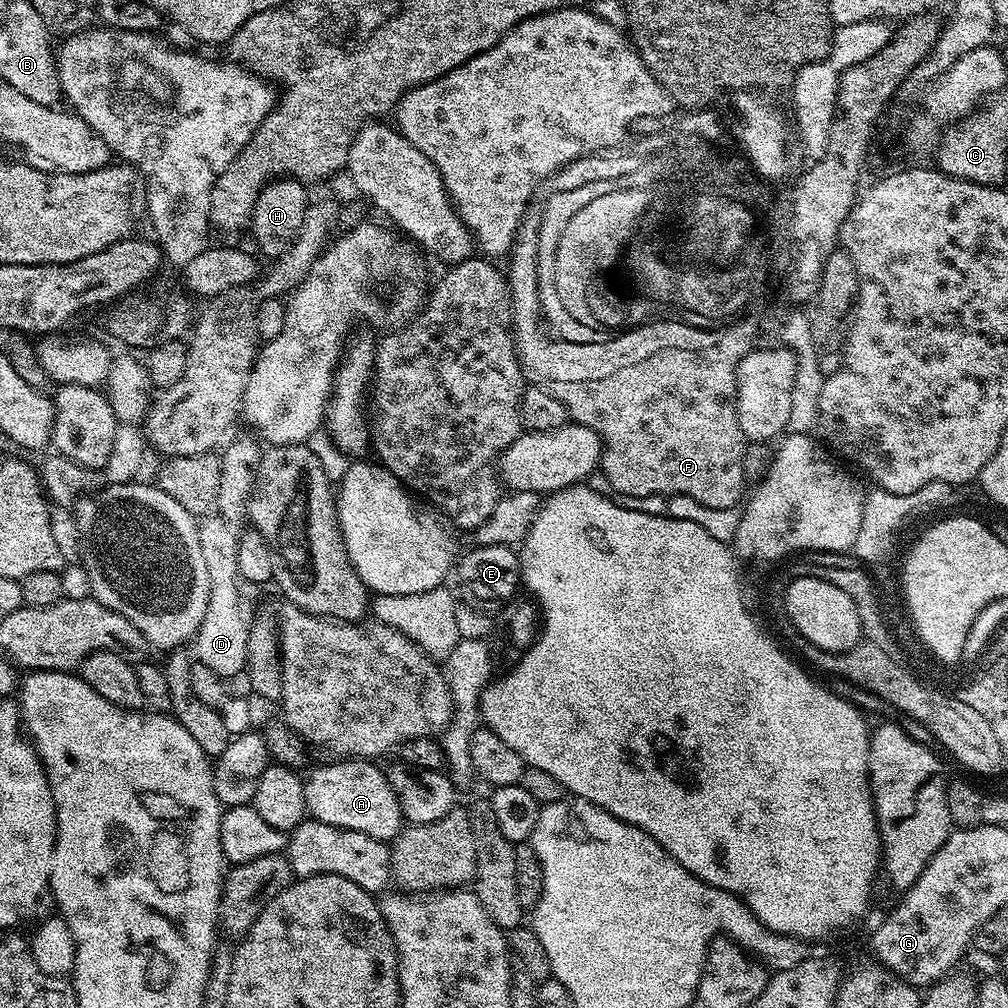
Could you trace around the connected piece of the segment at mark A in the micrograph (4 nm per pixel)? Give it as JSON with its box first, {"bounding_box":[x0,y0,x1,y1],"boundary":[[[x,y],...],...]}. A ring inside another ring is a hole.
{"bounding_box":[303,758,406,840],"boundary":[[[336,758],[328,763],[332,764],[324,764],[303,777],[307,815],[330,826],[365,832],[370,838],[395,840],[406,821],[385,769],[380,769],[379,763],[359,758]]]}

